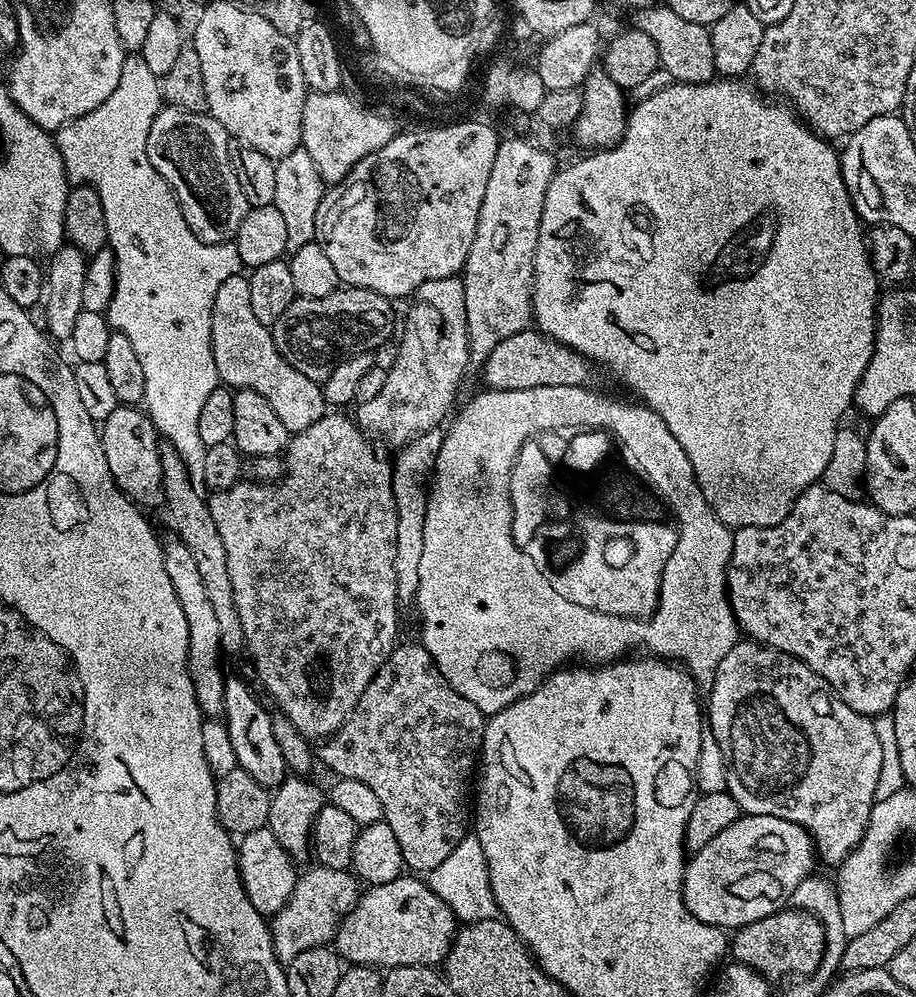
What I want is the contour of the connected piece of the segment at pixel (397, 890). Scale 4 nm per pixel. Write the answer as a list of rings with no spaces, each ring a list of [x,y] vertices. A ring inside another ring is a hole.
[[[401,874],[394,882],[374,884],[367,891],[357,899],[336,929],[334,951],[341,961],[377,970],[415,964],[436,966],[443,961],[452,949],[458,919],[423,879]]]

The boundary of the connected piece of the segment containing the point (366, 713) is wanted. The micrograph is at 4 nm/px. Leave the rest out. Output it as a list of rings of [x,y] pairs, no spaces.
[[[400,642],[393,647],[383,666],[374,674],[370,686],[362,694],[358,706],[352,711],[347,722],[319,745],[318,760],[323,767],[325,764],[330,771],[337,772],[335,775],[339,779],[354,778],[354,782],[366,782],[366,786],[370,786],[370,790],[374,790],[378,802],[382,802],[383,823],[388,824],[390,830],[394,830],[394,838],[398,838],[398,846],[402,846],[405,869],[416,874],[429,874],[446,861],[446,858],[450,857],[464,836],[469,835],[470,817],[474,812],[474,773],[477,771],[478,761],[481,759],[484,747],[485,723],[486,715],[484,712],[474,706],[469,698],[460,696],[451,688],[450,682],[440,673],[434,658],[427,652],[422,643],[403,644]]]

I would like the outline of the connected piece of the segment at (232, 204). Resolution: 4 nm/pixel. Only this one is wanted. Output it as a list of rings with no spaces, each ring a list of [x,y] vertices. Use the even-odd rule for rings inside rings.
[[[161,107],[150,126],[146,150],[154,170],[162,174],[172,187],[190,230],[207,244],[227,244],[235,241],[238,226],[249,206],[234,178],[228,157],[230,137],[211,114],[183,112],[177,108]]]

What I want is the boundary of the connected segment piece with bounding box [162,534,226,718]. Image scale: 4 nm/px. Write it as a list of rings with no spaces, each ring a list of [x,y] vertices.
[[[172,534],[169,540],[163,541],[164,565],[170,578],[170,586],[174,586],[174,594],[182,604],[182,614],[186,614],[188,623],[188,674],[196,691],[196,701],[201,713],[208,718],[220,718],[224,714],[224,682],[226,673],[220,669],[220,631],[218,617],[214,614],[214,606],[210,606],[210,598],[206,598],[206,586],[202,586],[202,577],[198,575],[198,566],[194,566],[194,558],[190,550],[182,546],[180,539]]]

